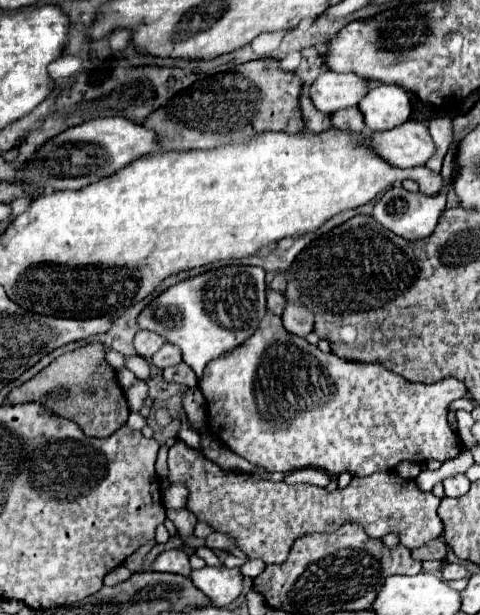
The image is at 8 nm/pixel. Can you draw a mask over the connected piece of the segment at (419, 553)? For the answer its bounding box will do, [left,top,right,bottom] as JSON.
[411,537,447,561]

